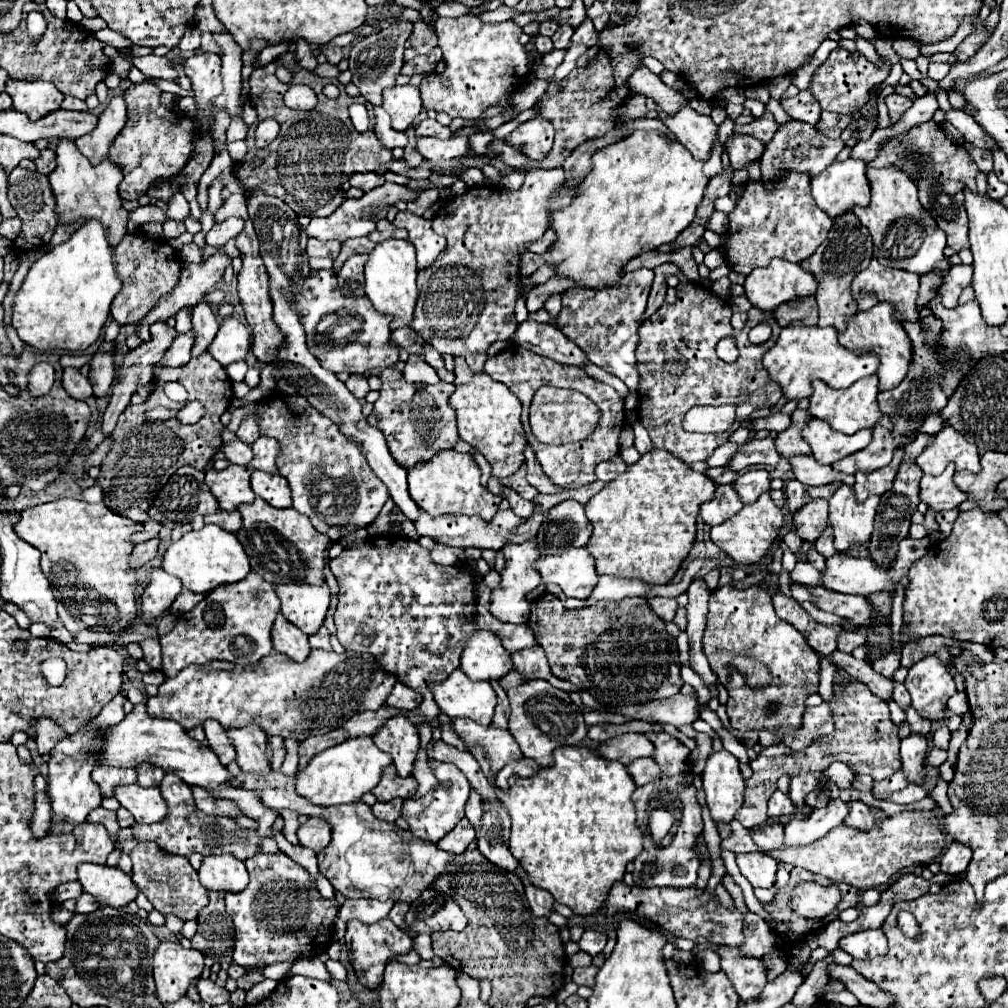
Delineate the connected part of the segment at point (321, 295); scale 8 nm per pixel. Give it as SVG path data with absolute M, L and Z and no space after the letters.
M311 271L307 289L295 293L295 305L299 305L299 315L303 317L307 347L327 371L363 373L373 367L385 369L399 359L399 349L389 345L391 317L377 313L367 297L345 297L337 287L335 271Z

